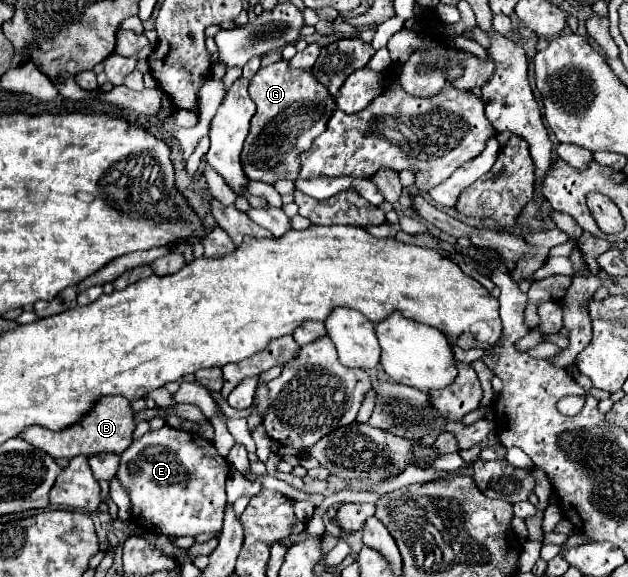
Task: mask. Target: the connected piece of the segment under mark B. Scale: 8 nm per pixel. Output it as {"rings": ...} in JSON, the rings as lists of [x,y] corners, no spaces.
{"rings":[[[107,396],[97,402],[97,408],[93,408],[93,412],[89,416],[85,416],[85,420],[81,420],[81,424],[73,424],[73,428],[53,432],[53,430],[41,428],[41,426],[33,426],[33,428],[27,428],[25,432],[21,432],[21,438],[27,440],[29,444],[33,444],[35,448],[47,452],[53,458],[71,460],[79,454],[95,456],[101,452],[123,454],[127,450],[127,446],[133,442],[133,430],[135,430],[133,416],[135,416],[135,412],[133,412],[129,400],[125,400],[123,396]]]}

